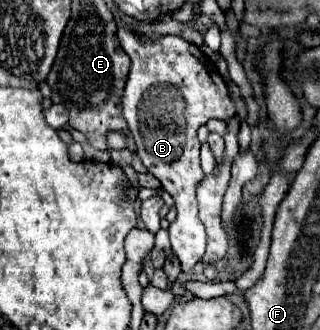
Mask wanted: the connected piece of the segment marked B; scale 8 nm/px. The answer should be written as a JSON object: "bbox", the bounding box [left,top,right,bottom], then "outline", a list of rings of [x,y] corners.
{"bbox":[117,28,235,272],"outline":[[[118,28],[117,38],[131,58],[131,74],[121,104],[135,138],[135,154],[175,200],[177,218],[169,224],[171,248],[181,260],[181,268],[189,272],[205,254],[205,228],[197,218],[195,200],[195,186],[203,178],[197,130],[211,118],[233,118],[235,106],[215,64],[195,44],[181,36],[141,38],[126,28]]]}

